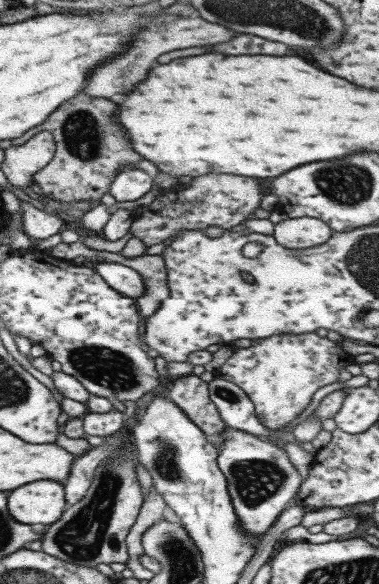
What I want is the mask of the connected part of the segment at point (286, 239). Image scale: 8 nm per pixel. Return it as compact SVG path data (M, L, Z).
M289 218L274 227L273 237L280 246L301 250L329 241L333 231L319 218Z

